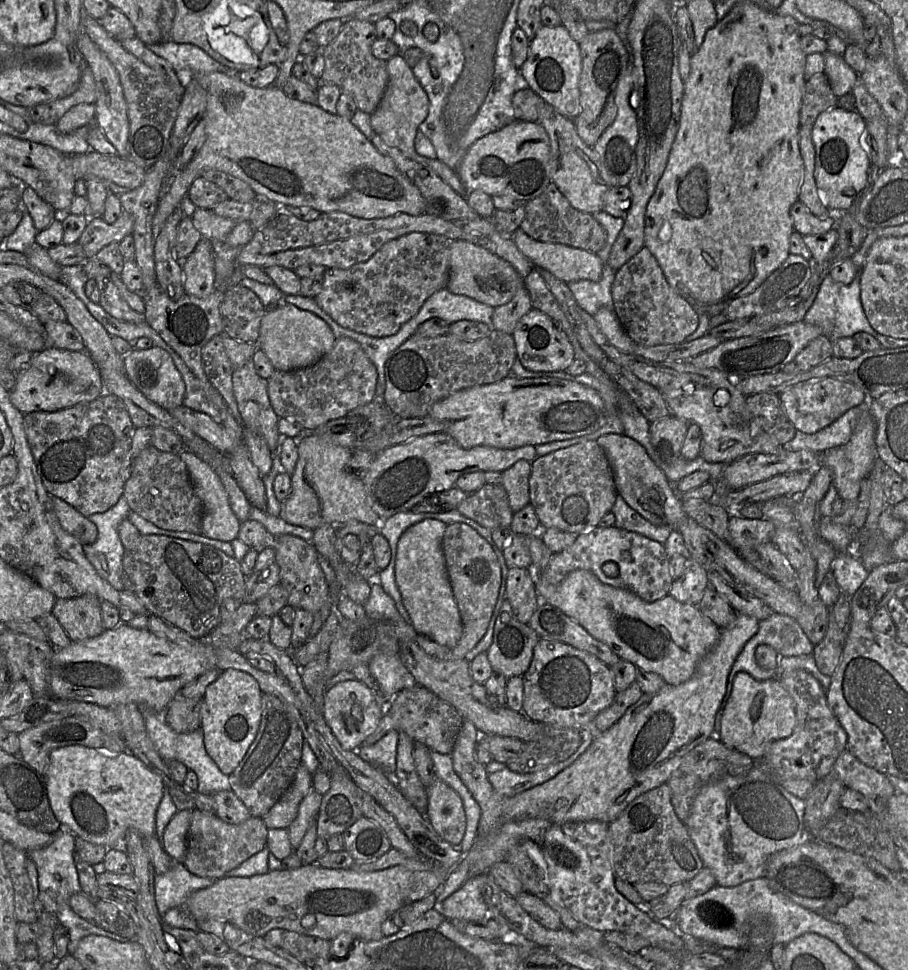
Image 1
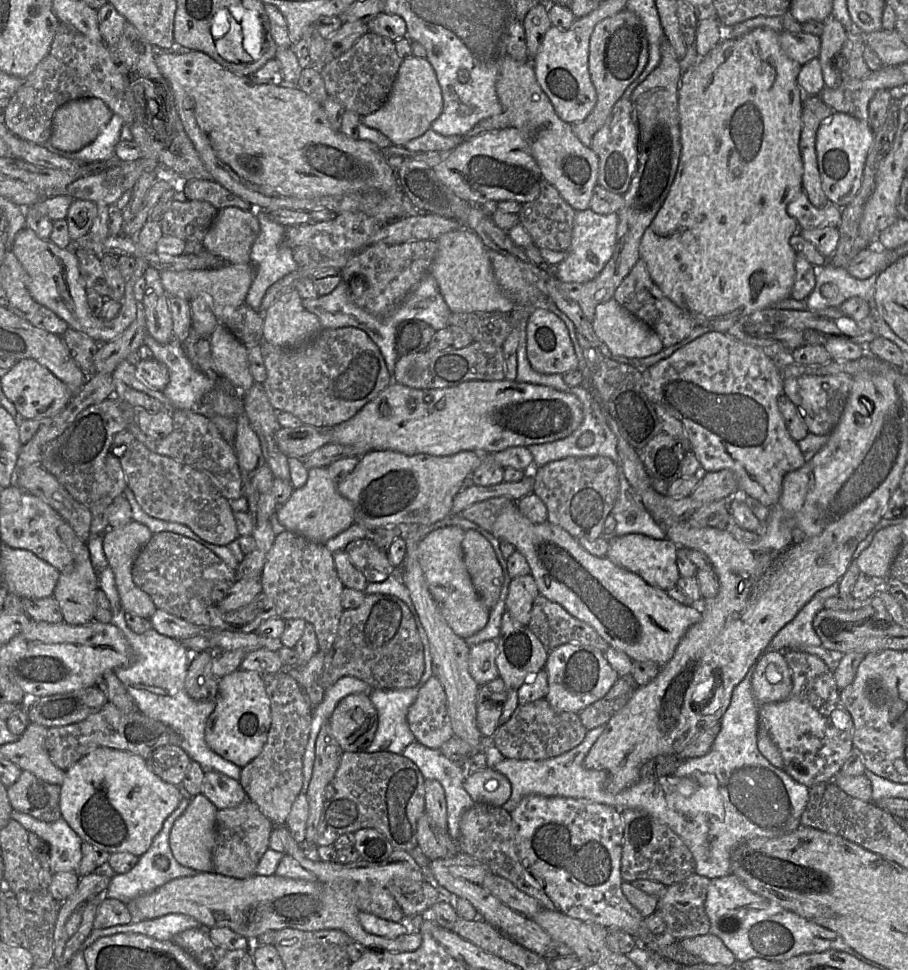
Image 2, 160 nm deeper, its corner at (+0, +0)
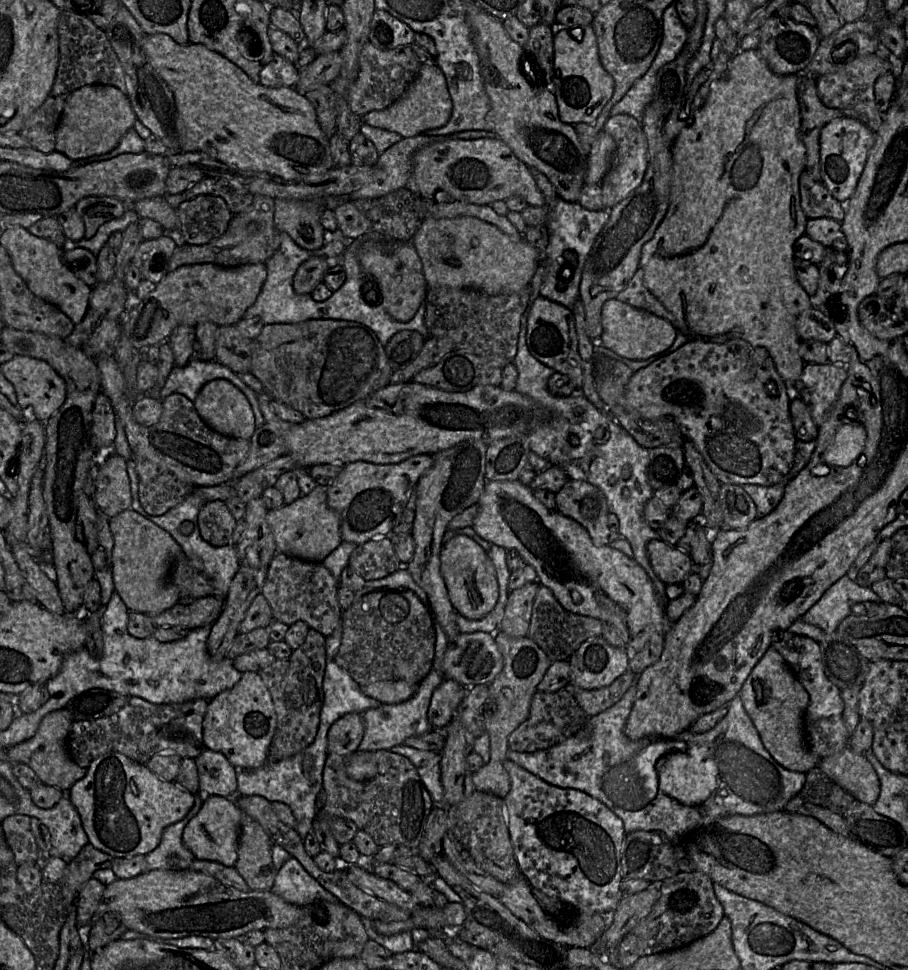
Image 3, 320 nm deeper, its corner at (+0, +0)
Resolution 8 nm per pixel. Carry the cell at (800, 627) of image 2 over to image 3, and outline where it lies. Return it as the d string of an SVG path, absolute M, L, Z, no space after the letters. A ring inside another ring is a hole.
M845 574L799 619L819 627L825 633L831 633L851 614L851 607L859 602L883 601L871 587L859 586Z

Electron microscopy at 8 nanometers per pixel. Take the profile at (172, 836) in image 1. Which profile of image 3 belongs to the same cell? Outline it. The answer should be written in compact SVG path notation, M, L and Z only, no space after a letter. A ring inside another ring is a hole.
M206 796L199 812L187 823L183 830L182 841L198 860L218 862L234 867L238 858L238 838L244 813L235 798Z

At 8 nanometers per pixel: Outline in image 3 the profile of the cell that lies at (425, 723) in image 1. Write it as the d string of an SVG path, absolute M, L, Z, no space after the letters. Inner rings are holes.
M444 678L432 693L427 718L432 729L444 730L467 693L465 686Z

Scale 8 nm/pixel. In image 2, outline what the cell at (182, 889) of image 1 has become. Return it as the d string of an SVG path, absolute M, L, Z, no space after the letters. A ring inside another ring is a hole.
M182 798L178 807L165 819L161 830L153 839L150 848L146 853L139 857L139 860L133 869L124 874L114 875L109 883L108 888L106 889L106 894L102 895L104 896L104 899L117 899L127 905L133 899L150 893L173 879L181 877L192 877L198 874L198 871L180 865L174 858L169 846L169 835L173 824L175 820L185 811L190 803L190 800L191 799L188 798ZM157 856L164 856L169 861L169 866L166 870L159 870L155 866L155 858Z

